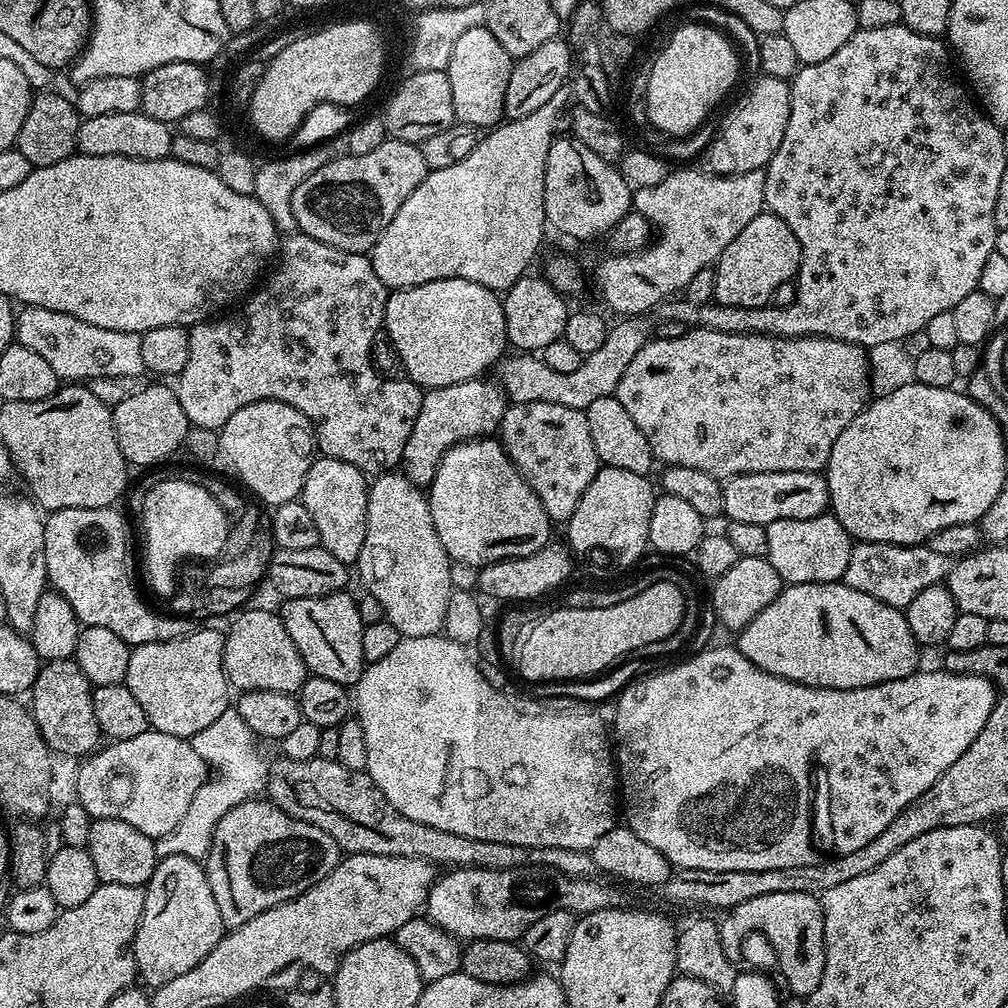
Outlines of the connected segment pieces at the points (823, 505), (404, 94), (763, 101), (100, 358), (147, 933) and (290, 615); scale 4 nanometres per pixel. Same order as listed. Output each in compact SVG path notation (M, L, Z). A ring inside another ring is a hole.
M751 472L723 481L723 515L729 521L767 525L779 520L801 520L829 511L828 481L819 472Z
M413 71L411 75L401 82L400 89L389 98L388 105L382 111L382 119L391 139L405 140L419 146L426 138L438 134L438 130L446 130L451 124L457 123L457 118L447 72Z
M763 74L757 75L752 89L744 96L744 101L716 128L712 141L702 153L703 167L714 176L746 174L750 170L763 170L768 167L774 150L786 134L786 122L790 122L789 81Z
M24 306L15 317L14 336L22 346L34 350L34 354L42 354L64 382L87 382L96 376L139 376L145 371L138 332L102 330L102 326L90 326L90 322L82 322L70 314Z
M168 856L165 860L163 857L144 888L144 909L132 943L139 979L144 979L143 983L149 989L162 987L173 978L186 974L186 970L194 970L194 966L198 966L198 962L202 962L202 958L206 958L206 954L210 954L210 950L218 946L218 942L225 934L222 914L218 914L218 902L214 902L214 890L210 890L203 863L199 859L191 860L188 856Z
M341 590L325 596L285 599L284 605L278 608L278 615L286 626L286 634L290 634L294 646L298 646L298 654L302 654L302 662L311 675L352 686L360 679L366 667L362 654L365 624L362 618L358 618L357 597L348 594Z

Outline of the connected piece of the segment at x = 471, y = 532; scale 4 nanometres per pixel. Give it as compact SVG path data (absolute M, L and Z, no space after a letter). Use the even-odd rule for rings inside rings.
M496 438L467 440L456 444L442 458L432 483L426 489L430 518L434 518L434 530L453 562L466 562L483 566L499 560L529 556L542 550L550 542L548 536L554 528L549 520L538 494L522 478L514 462L506 454L503 444Z

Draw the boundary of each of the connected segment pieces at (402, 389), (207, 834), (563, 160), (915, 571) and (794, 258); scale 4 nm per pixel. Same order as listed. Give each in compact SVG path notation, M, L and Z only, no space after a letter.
M299 230L285 235L279 241L278 259L275 264L271 269L271 272L273 271L272 288L264 288L261 292L253 291L235 309L237 312L233 316L224 314L219 318L209 318L191 325L188 333L190 359L186 362L186 366L181 370L174 384L176 397L178 402L182 402L182 410L186 410L189 425L193 428L219 430L226 422L230 422L230 414L242 410L242 406L250 406L254 402L262 402L263 400L277 400L278 402L286 402L286 406L294 406L294 410L301 412L312 423L312 433L316 435L316 447L320 456L341 460L365 474L383 474L395 469L403 461L406 441L410 439L410 430L414 430L414 418L418 418L418 410L422 410L424 392L420 385L413 384L407 378L389 380L387 376L380 375L376 371L376 367L372 365L372 343L384 327L384 311L390 290L382 282L382 278L378 278L378 274L374 274L374 266L367 255L338 250L334 246L326 246L326 242L318 242Z
M230 706L206 730L198 730L198 734L191 737L191 744L194 750L208 763L209 769L214 773L214 778L209 779L206 785L206 792L216 800L203 800L197 798L190 803L188 818L192 824L192 832L202 838L200 848L203 853L210 850L210 839L218 822L222 822L222 814L232 809L233 804L240 804L243 800L251 800L259 797L268 786L269 761L264 761L260 753L261 741L242 722L242 714L238 714L235 706Z
M571 135L553 139L546 158L544 175L544 214L549 225L576 240L603 237L632 208L633 189L609 161L586 150Z
M856 542L852 545L850 562L846 562L842 583L854 590L862 590L862 594L870 594L870 598L878 598L878 602L886 602L890 606L903 610L908 607L910 602L914 602L914 598L918 598L918 594L922 594L922 590L947 581L948 571L952 569L953 563L953 557L938 554L924 544L866 544Z
M762 211L742 229L742 234L722 250L714 265L714 300L735 308L762 308L782 282L792 280L800 268L800 247L794 230L770 211Z

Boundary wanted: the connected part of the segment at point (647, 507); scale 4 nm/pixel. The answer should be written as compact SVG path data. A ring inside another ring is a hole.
M600 467L586 494L578 498L574 514L566 521L566 544L577 557L585 556L600 568L628 568L649 547L650 514L658 495L651 479L631 470Z

